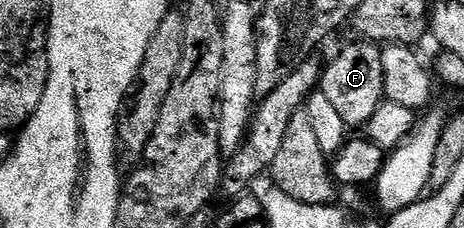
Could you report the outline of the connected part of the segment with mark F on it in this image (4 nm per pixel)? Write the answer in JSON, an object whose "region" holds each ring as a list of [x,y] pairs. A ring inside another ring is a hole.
{"region":[[[353,40],[334,59],[323,65],[320,92],[336,107],[340,120],[348,128],[365,127],[386,97],[382,51],[369,40]]]}

